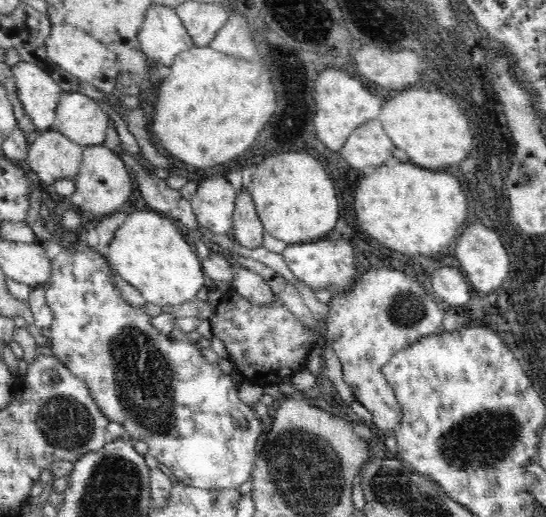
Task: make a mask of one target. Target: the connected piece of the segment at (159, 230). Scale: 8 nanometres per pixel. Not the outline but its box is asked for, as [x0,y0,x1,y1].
[104,211,204,309]

